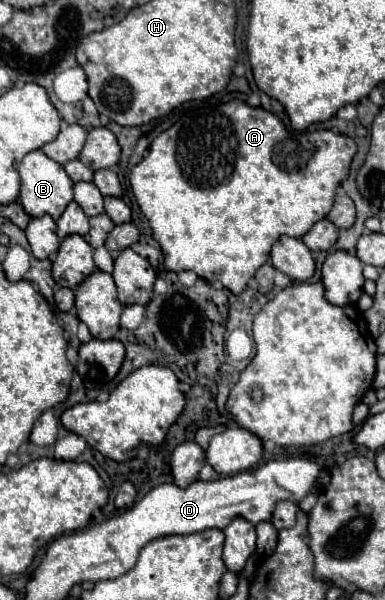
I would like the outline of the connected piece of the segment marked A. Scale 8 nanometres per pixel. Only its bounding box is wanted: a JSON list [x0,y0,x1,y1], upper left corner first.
[130,100,354,294]

